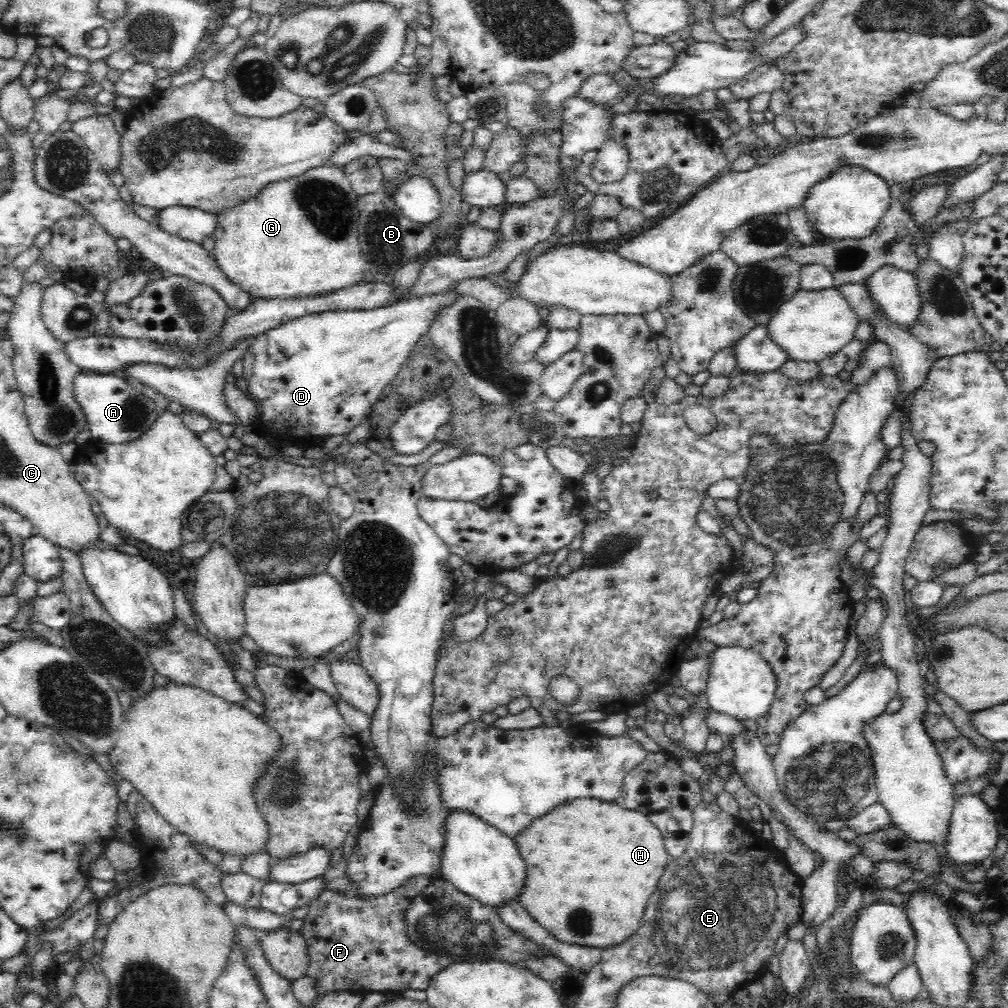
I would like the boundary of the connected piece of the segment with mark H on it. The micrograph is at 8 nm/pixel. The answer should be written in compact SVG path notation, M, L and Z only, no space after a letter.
M576 799L564 805L556 806L553 811L533 820L524 832L520 832L520 836L516 836L514 841L528 870L528 878L526 878L522 894L519 896L519 903L556 940L566 944L591 946L601 949L624 942L624 940L632 936L640 928L640 920L644 916L644 906L650 900L652 892L656 890L656 884L658 884L658 880L660 880L660 876L662 876L662 872L666 868L666 860L668 860L668 852L664 848L664 840L662 840L660 830L654 826L654 823L649 818L646 818L644 813L622 808L615 802L604 802L598 799Z

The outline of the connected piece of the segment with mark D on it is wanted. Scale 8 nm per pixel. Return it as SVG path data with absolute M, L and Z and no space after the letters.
M448 290L448 292L440 292L440 294L422 294L422 296L410 296L400 301L370 310L330 310L326 312L318 312L314 314L306 314L300 318L290 318L276 328L268 329L266 332L257 334L250 341L248 351L244 354L242 360L243 378L249 385L249 392L261 408L260 415L257 418L256 425L259 433L263 436L274 436L277 445L300 445L305 448L322 436L336 436L336 434L348 435L354 427L362 424L362 420L368 418L372 412L373 406L383 393L387 384L400 372L402 364L408 359L411 351L415 348L416 342L424 334L428 334L429 326L437 319L438 313L447 306L453 305L454 301L460 298L460 294L456 291Z

